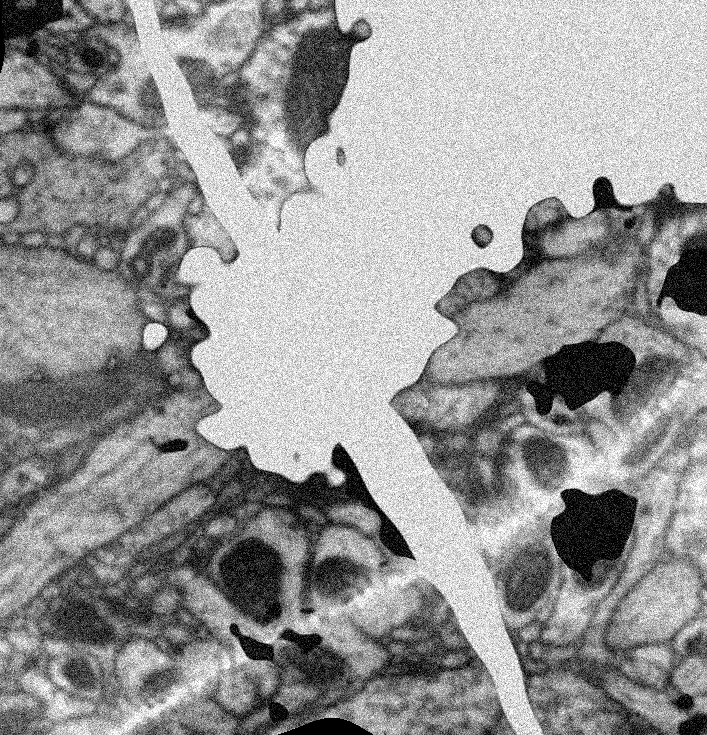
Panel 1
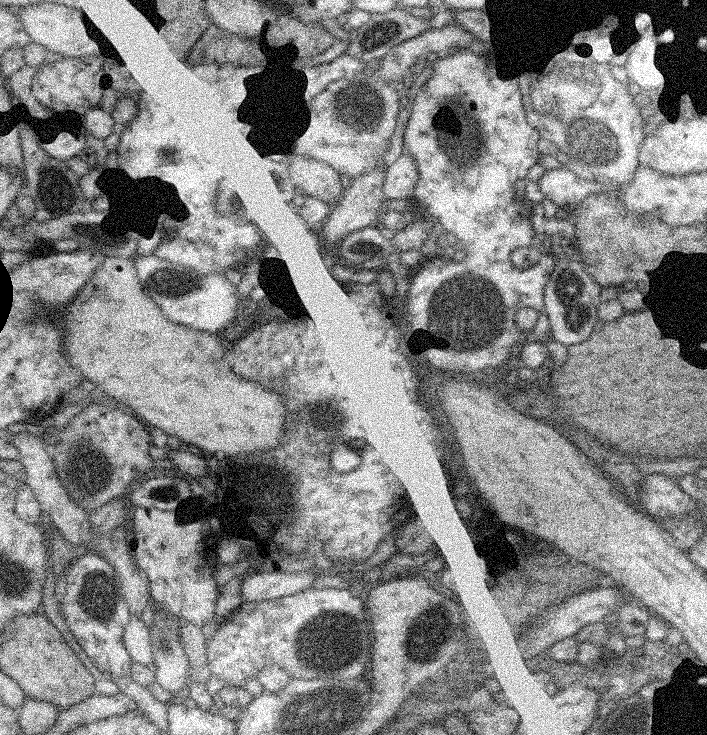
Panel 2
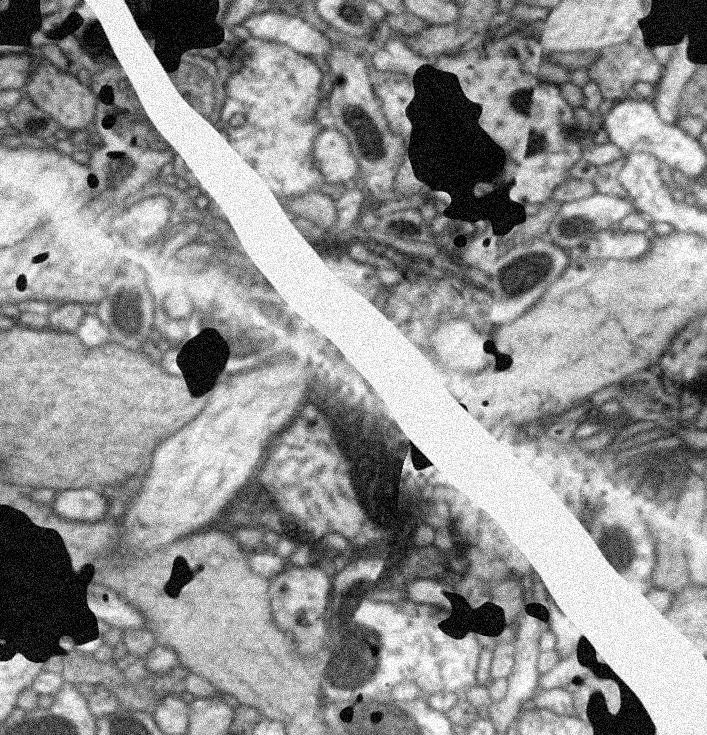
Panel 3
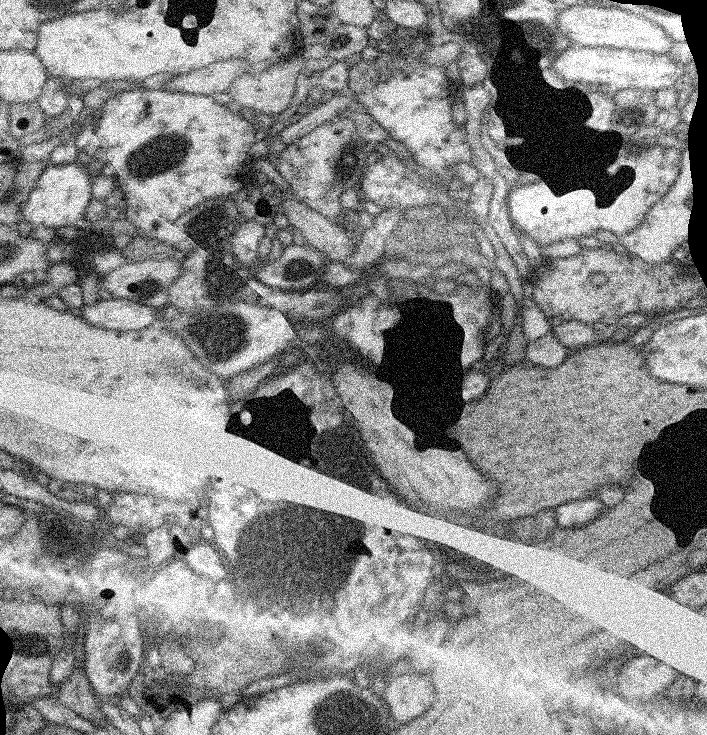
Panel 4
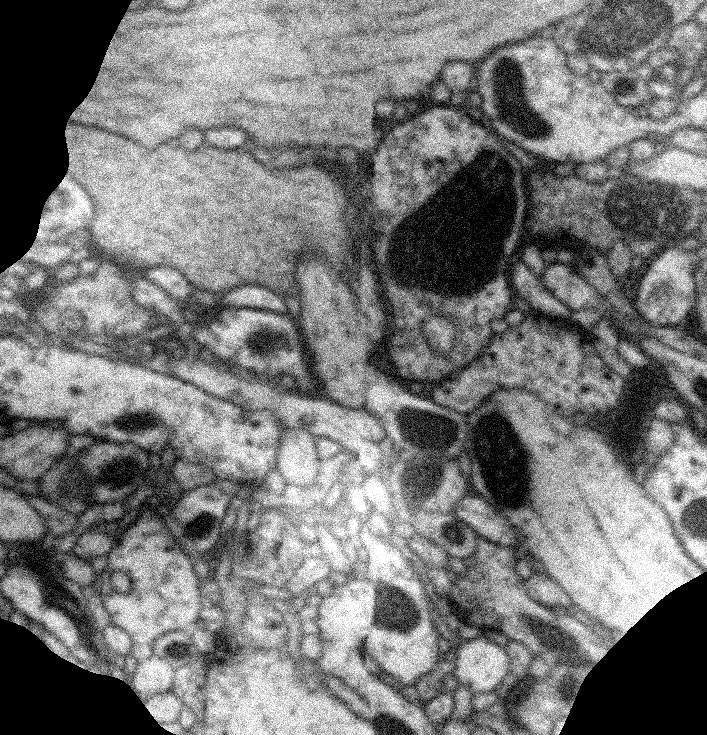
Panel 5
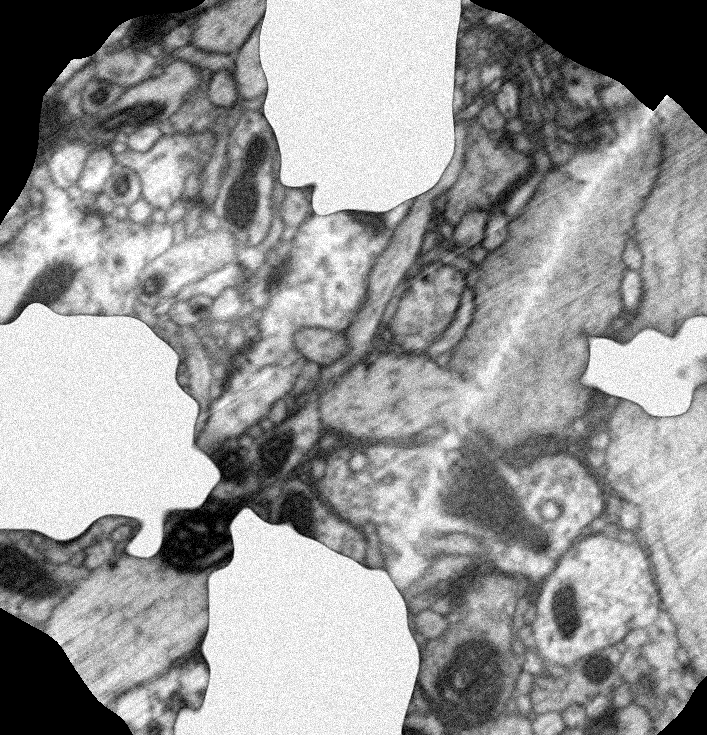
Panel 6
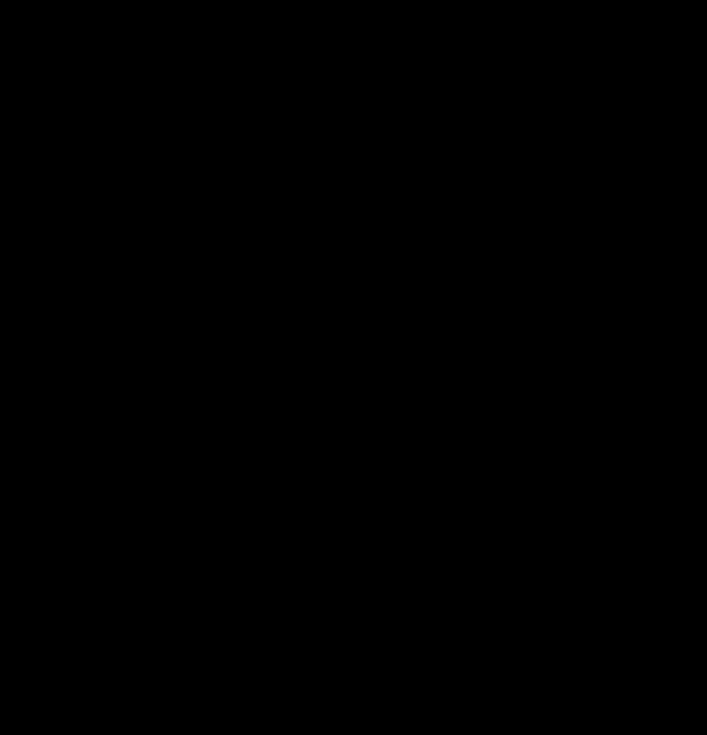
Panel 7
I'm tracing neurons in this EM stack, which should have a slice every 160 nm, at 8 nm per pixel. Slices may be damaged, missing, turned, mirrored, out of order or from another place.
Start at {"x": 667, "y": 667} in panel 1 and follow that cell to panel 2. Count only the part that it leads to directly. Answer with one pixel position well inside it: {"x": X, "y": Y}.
{"x": 36, "y": 717}

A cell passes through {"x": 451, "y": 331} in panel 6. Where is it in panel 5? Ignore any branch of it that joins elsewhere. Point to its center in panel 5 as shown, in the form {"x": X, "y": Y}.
{"x": 248, "y": 294}

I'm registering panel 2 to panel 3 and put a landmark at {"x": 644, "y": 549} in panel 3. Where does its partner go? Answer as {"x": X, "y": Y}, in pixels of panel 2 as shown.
{"x": 77, "y": 588}

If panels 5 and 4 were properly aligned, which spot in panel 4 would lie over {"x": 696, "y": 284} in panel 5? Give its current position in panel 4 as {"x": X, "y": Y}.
{"x": 89, "y": 648}

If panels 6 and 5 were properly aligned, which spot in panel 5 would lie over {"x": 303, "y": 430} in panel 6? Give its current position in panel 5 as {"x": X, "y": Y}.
{"x": 394, "y": 399}

